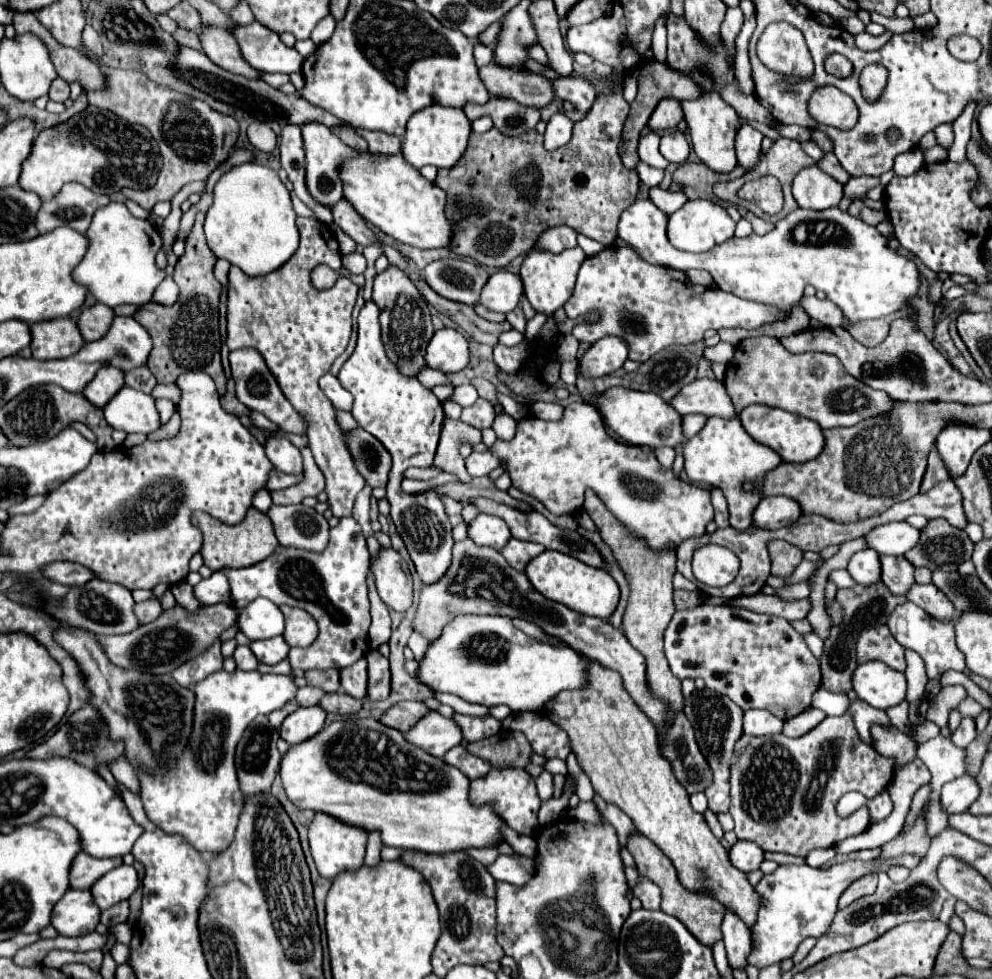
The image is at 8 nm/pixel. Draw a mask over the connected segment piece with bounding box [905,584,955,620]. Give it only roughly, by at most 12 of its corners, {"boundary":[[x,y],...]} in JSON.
{"boundary":[[913,584],[905,598],[937,620],[955,614],[933,584]]}

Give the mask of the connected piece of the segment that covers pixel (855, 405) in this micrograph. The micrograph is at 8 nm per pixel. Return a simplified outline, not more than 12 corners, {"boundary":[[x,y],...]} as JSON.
{"boundary":[[745,338],[725,370],[737,414],[755,402],[821,428],[895,404],[823,352]]}

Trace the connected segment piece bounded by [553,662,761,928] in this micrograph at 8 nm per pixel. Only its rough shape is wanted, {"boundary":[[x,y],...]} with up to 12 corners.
{"boundary":[[591,662],[553,718],[595,792],[751,928],[761,896]]}

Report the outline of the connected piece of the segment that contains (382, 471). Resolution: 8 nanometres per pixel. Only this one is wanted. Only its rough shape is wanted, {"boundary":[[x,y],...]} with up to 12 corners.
{"boundary":[[363,428],[347,434],[371,488],[387,484],[391,454]]}

